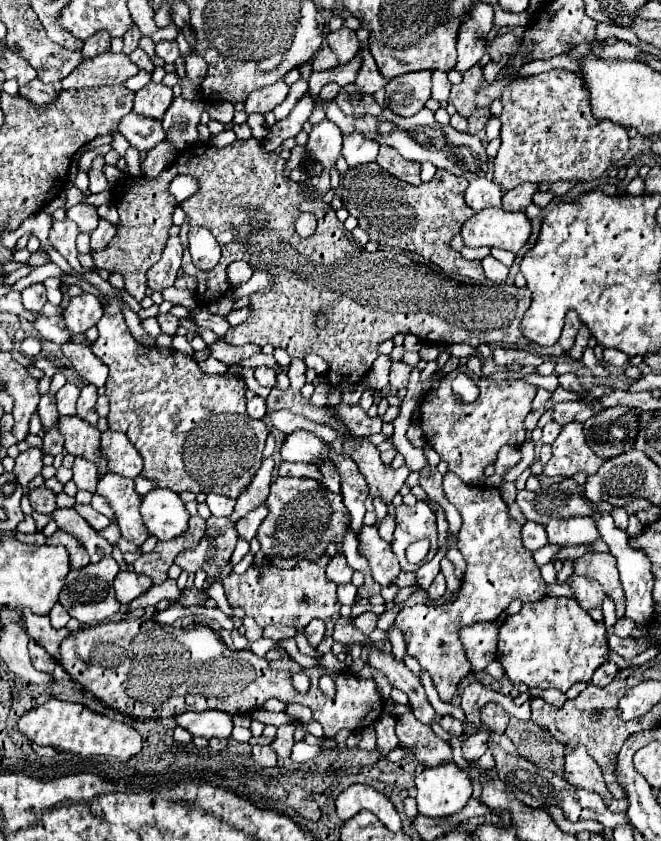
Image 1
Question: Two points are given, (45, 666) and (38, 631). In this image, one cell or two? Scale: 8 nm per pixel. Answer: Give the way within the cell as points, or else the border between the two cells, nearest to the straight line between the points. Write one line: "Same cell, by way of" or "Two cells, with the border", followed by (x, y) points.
Two cells, with the border (31, 641), (42, 646), (55, 659)

